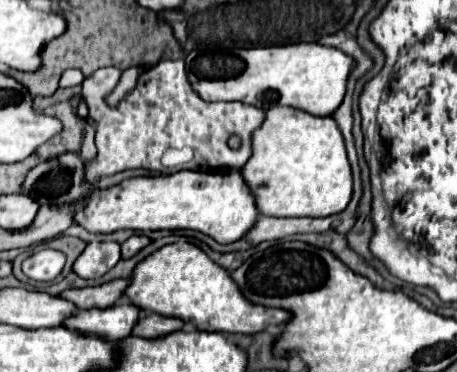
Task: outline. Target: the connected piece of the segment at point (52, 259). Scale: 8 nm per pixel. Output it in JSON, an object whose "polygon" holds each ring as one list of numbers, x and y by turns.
{"polygon":[[45,248,45,250,33,252,23,262,23,274,31,280,37,280,37,282,51,282,61,274,61,270,65,266,65,260,67,258,65,258,63,252]]}

